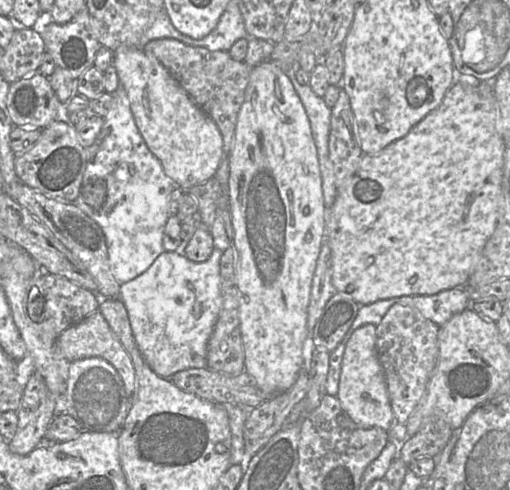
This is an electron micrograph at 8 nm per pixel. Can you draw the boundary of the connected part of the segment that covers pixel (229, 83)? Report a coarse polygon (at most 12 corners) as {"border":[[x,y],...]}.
{"border":[[177,39],[144,47],[234,143],[251,69]]}

